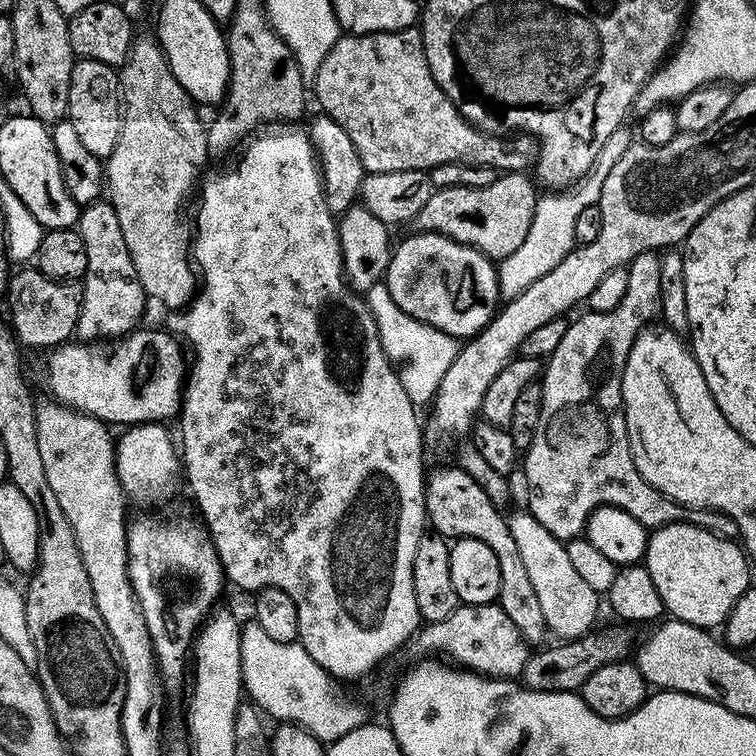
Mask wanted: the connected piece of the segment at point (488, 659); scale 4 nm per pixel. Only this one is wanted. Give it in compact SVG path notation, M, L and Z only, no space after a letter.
M496 602L461 604L446 622L424 624L414 637L415 644L418 651L424 652L420 654L443 654L453 665L493 678L523 677L530 655L528 641Z

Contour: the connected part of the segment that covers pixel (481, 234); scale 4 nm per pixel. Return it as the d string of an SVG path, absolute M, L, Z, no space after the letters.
M505 172L497 175L496 180L490 182L490 186L454 186L435 189L426 206L422 206L422 210L418 210L418 214L410 221L411 227L416 227L413 229L417 233L439 232L442 236L449 236L451 240L457 240L460 244L478 250L493 262L504 260L510 254L514 254L518 246L522 246L526 233L530 230L530 222L534 218L538 199L537 185L531 179L528 181L526 177L524 172Z

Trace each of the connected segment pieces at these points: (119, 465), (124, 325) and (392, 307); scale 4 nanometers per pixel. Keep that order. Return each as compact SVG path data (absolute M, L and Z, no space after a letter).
M160 422L131 425L118 439L116 445L116 473L120 486L129 501L137 500L140 504L168 499L176 490L176 475L182 472L182 456L178 451L177 441L167 432Z
M104 198L97 200L94 204L83 205L78 231L82 242L86 242L86 274L82 281L84 301L82 314L78 318L76 336L84 342L96 342L101 338L119 338L127 335L139 325L136 323L144 312L146 297L144 288L138 282L134 262L130 262L130 250L126 250L126 238L122 238L122 226L118 222L118 214Z
M387 283L374 285L366 293L366 299L374 322L378 326L378 338L382 342L382 350L396 369L402 382L402 390L406 390L412 404L431 405L440 386L440 379L444 377L446 370L450 370L450 362L454 362L454 358L460 353L461 345L457 337L424 324L421 320L415 320L413 316L407 316L388 293Z

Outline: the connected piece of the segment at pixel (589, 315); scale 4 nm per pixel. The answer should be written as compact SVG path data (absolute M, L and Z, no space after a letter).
M643 252L634 257L627 269L629 281L621 304L605 312L588 310L585 311L585 316L578 317L576 321L573 319L566 334L562 334L562 342L558 342L558 350L547 357L547 367L542 372L542 406L538 430L534 434L534 442L530 442L523 453L522 472L524 468L524 480L528 483L527 511L538 522L547 526L587 525L592 511L604 504L626 510L626 514L638 518L638 522L642 522L649 530L685 519L686 512L681 505L663 496L658 489L650 486L650 482L642 478L642 474L638 474L634 458L628 451L628 431L620 399L622 374L624 363L638 334L655 321L652 319L657 319L660 310L660 256L656 252Z

